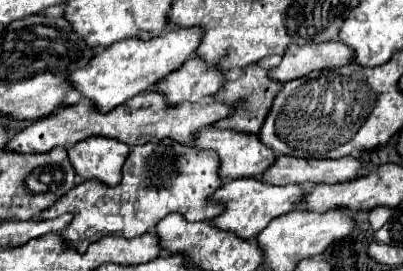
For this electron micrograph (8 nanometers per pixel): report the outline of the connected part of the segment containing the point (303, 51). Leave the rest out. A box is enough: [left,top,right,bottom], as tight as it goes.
[268,40,352,82]

